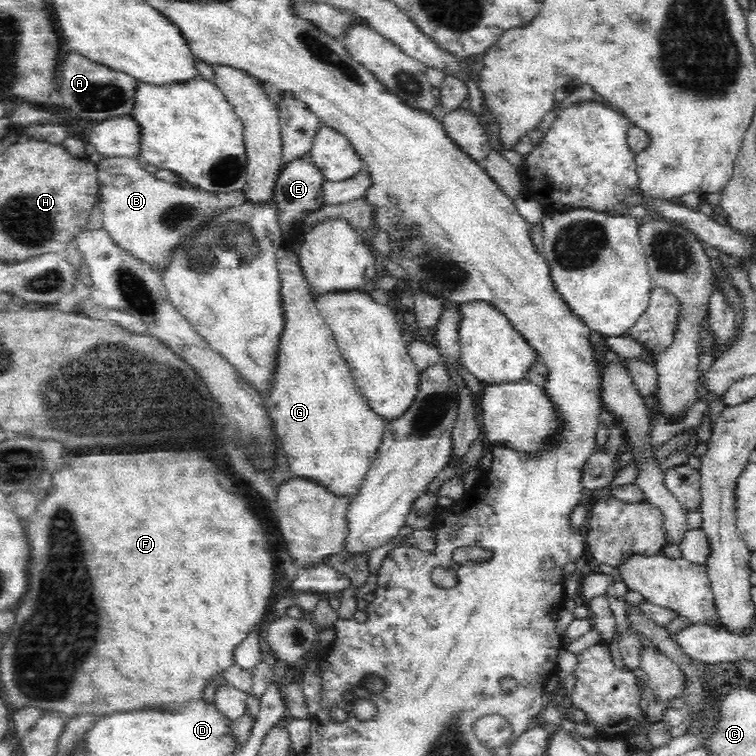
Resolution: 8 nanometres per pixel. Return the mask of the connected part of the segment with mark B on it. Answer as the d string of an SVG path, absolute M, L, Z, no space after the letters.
M104 157L97 164L97 177L99 185L99 207L103 212L103 227L108 231L116 246L120 246L128 255L146 263L162 276L167 267L173 250L190 234L201 229L209 223L222 209L235 207L246 202L244 191L232 191L228 193L214 193L196 189L180 188L178 185L164 183L164 180L156 178L154 173L144 169L140 157Z

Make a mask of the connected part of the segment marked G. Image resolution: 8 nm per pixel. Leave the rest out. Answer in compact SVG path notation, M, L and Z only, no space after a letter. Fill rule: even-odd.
M280 247L276 251L276 258L281 280L285 325L277 348L276 368L271 380L272 388L268 392L268 398L263 400L274 424L280 457L286 472L322 483L334 495L353 499L359 493L372 462L376 460L386 421L372 411L366 398L355 385L349 366L334 340L333 332L315 305L315 299L310 295L310 285L300 268L298 254Z

